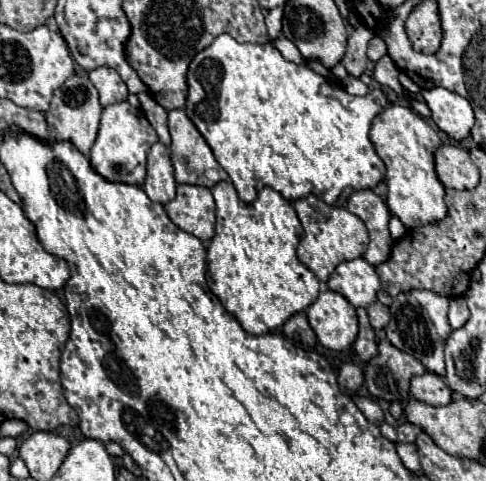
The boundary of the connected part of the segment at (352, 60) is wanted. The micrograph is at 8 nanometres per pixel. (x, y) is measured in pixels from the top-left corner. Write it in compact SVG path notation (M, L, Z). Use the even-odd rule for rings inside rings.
M357 27L351 35L349 35L349 43L347 43L347 53L343 57L343 65L347 69L349 75L353 77L361 77L365 67L367 67L367 43L373 37L373 31L367 27Z

